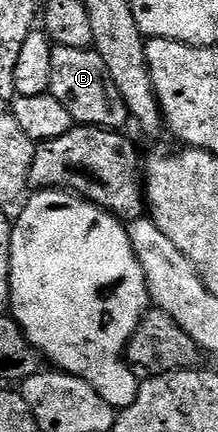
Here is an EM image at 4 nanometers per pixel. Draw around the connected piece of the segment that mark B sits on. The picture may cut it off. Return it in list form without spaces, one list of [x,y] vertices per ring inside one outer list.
[[[53,46],[50,56],[50,92],[62,105],[66,112],[70,112],[73,123],[81,126],[103,126],[106,130],[119,131],[120,126],[125,121],[129,121],[130,115],[118,88],[114,88],[114,80],[110,80],[110,71],[106,69],[106,64],[102,61],[102,56],[98,56],[95,48],[83,50],[82,48],[62,48]]]

